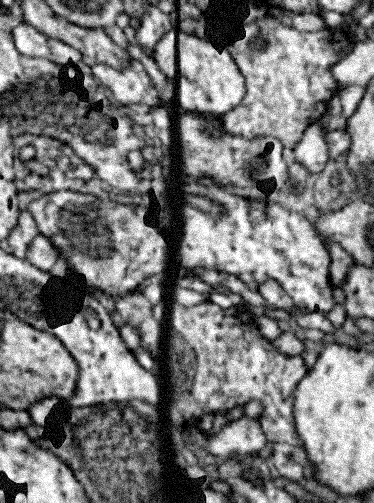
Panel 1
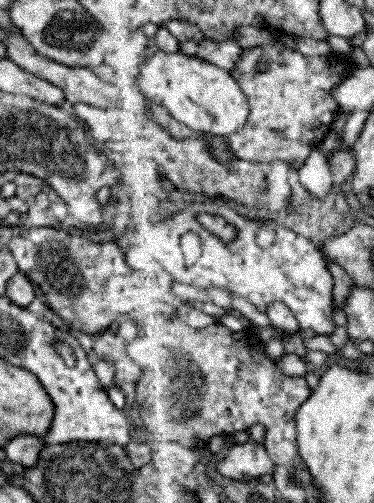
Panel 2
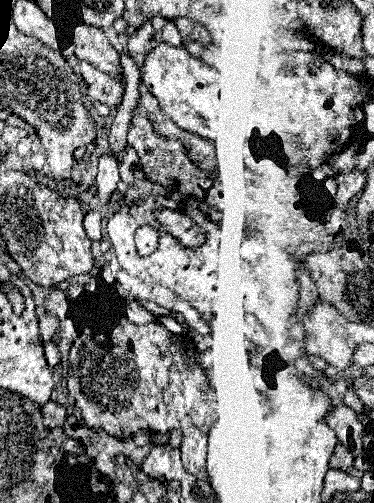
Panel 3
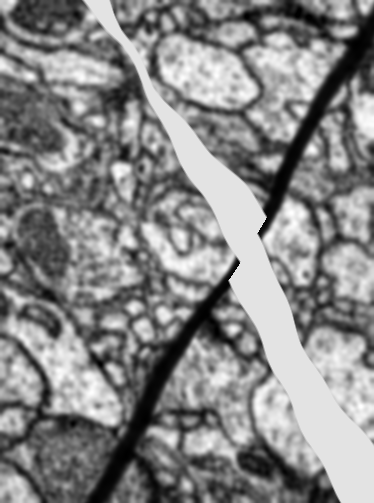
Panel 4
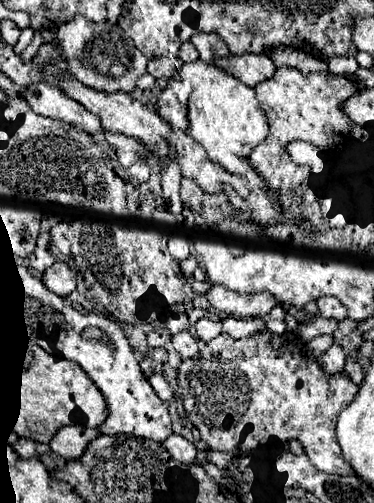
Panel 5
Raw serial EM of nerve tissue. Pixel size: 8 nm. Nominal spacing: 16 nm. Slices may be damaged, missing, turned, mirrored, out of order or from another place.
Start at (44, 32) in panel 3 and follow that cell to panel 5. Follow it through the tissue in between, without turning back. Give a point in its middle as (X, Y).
(45, 99)

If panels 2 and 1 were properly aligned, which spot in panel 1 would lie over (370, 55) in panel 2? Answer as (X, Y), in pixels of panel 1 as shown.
(369, 31)

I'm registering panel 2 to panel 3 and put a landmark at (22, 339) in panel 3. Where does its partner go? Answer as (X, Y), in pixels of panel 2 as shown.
(83, 389)

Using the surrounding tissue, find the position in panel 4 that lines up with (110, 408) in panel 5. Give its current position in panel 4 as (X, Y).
(53, 389)

